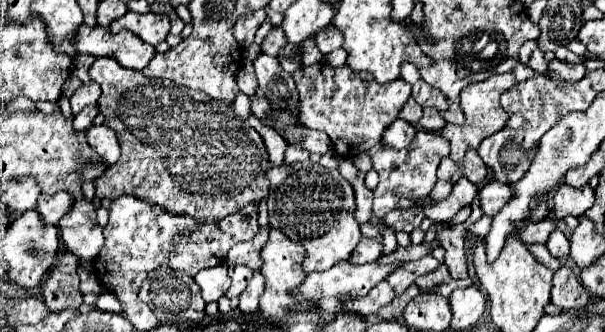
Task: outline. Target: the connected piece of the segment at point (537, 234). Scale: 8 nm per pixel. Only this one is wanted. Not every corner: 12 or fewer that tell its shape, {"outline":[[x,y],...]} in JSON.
{"outline":[[551,219],[539,223],[527,221],[521,231],[523,243],[545,243],[555,223]]}

